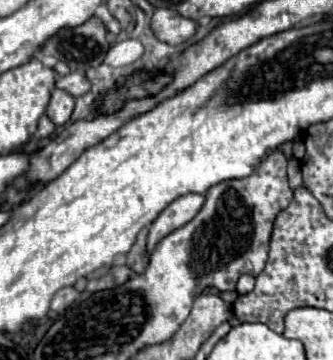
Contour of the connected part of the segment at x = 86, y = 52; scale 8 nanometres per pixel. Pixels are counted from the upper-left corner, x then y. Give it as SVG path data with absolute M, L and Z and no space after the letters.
M90 17L78 27L66 27L52 35L40 51L64 61L72 71L86 71L88 67L98 67L110 43L106 39L106 25L98 17Z

